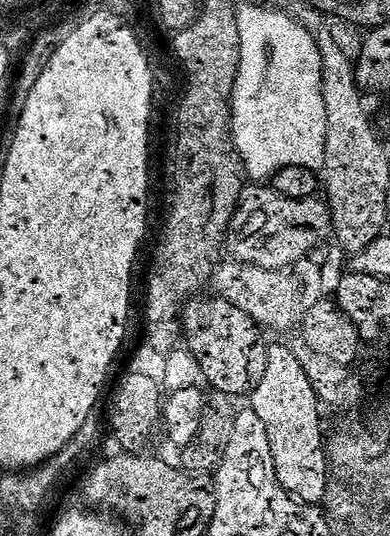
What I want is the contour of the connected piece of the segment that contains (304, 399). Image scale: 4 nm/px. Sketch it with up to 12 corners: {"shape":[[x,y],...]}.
{"shape":[[285,344],[267,349],[250,410],[277,481],[318,504],[328,475],[321,404]]}

